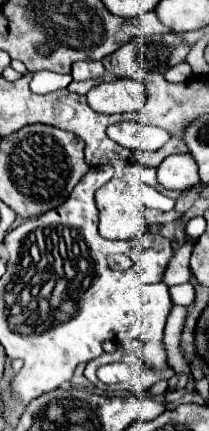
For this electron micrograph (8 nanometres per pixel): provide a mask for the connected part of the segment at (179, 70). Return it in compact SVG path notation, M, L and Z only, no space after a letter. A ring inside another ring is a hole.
M181 62L165 72L165 78L171 82L183 82L183 80L189 80L191 76L193 76L193 72L191 72L191 66L187 62Z

